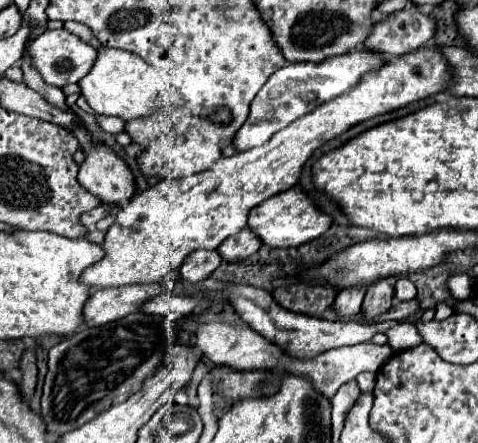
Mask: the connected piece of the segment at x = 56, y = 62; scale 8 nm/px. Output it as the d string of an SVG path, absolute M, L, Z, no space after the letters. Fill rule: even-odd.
M47 29L41 37L37 37L35 41L29 43L27 53L33 59L35 69L41 73L41 77L55 87L63 87L69 83L79 83L93 67L95 59L97 59L97 49L93 49L89 43L81 41L79 37L71 35L65 29Z

